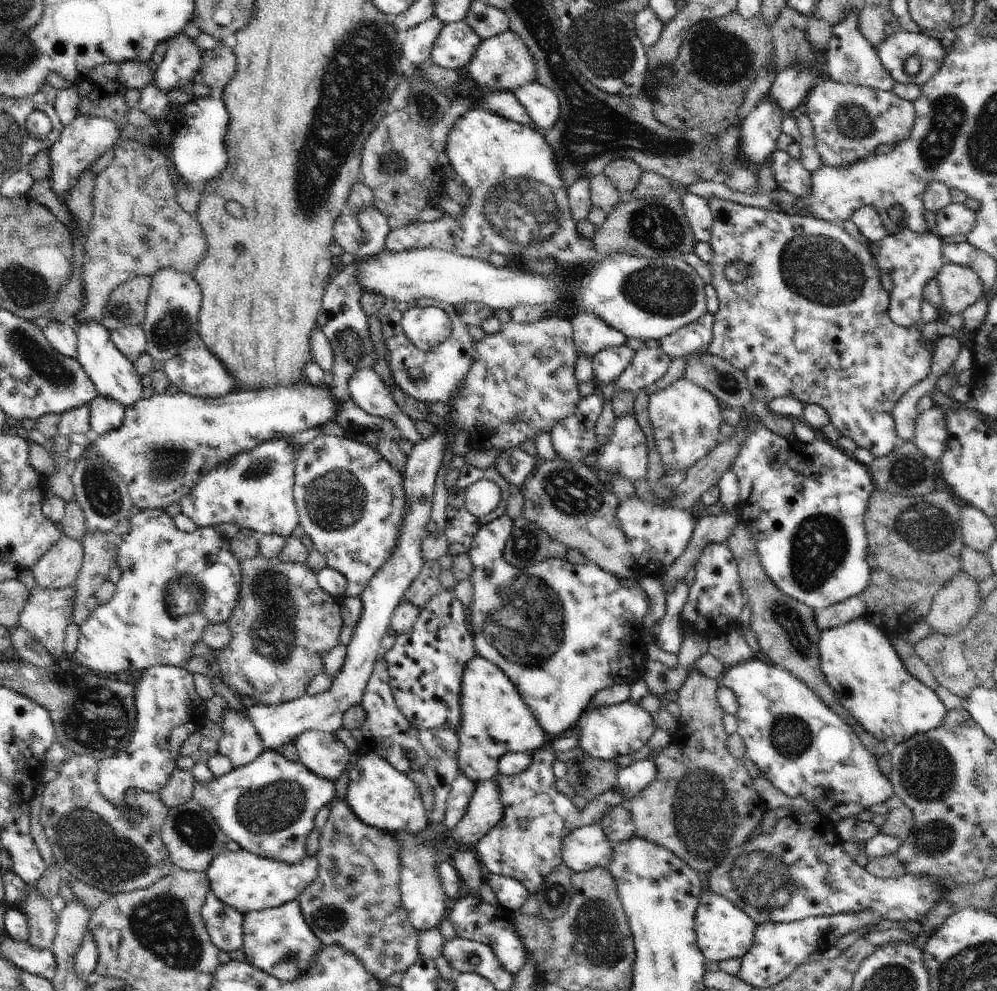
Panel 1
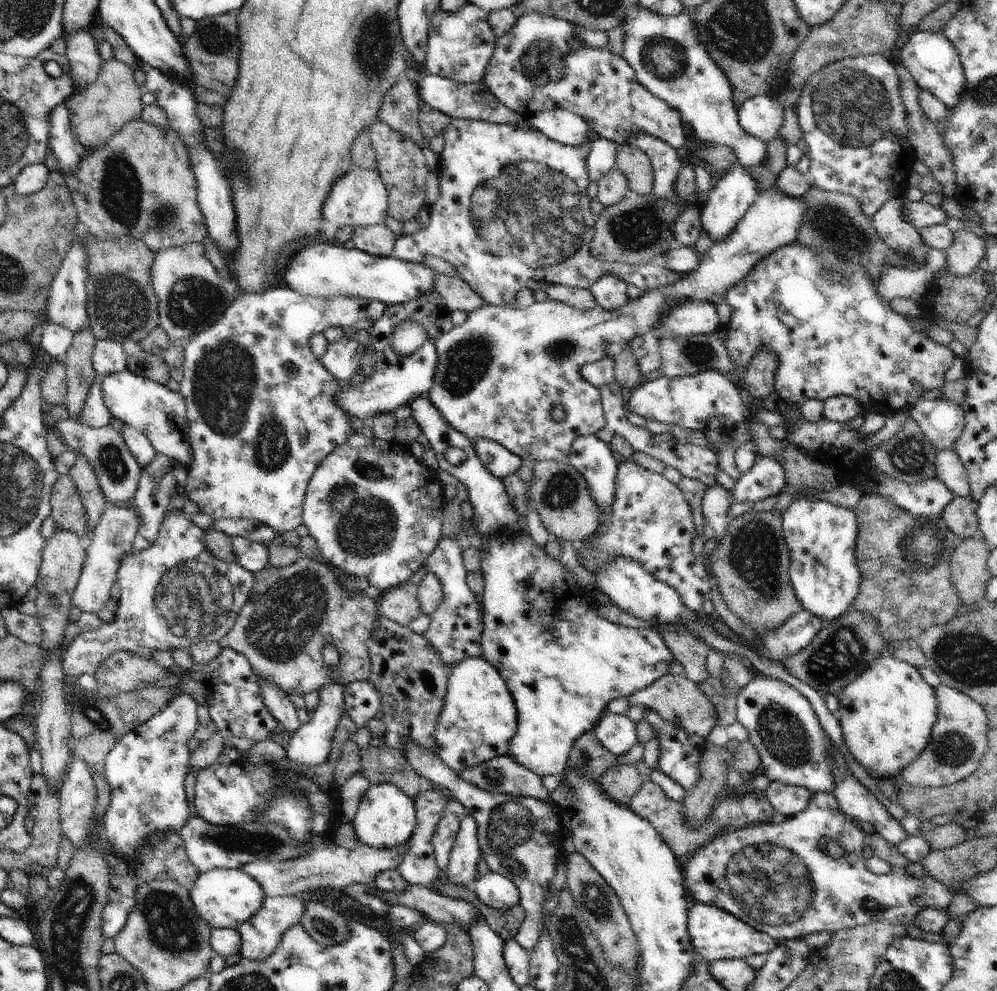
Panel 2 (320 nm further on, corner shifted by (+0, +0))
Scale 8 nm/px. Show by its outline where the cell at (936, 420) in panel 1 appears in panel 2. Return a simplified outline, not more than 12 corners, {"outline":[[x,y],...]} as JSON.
{"outline":[[920,399],[912,417],[941,451],[954,446],[965,412],[948,399]]}

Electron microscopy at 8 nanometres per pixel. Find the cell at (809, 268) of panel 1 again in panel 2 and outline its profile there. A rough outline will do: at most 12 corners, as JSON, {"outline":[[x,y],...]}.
{"outline":[[798,242],[726,292],[774,390],[889,417],[955,354],[861,264]]}

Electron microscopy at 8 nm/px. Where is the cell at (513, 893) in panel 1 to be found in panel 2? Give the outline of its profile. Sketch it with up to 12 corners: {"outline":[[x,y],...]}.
{"outline":[[494,871],[474,880],[478,900],[505,911],[519,903],[518,887]]}

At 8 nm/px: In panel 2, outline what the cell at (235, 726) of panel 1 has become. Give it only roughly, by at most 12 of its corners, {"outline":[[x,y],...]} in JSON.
{"outline":[[221,647],[196,675],[224,738],[258,741],[280,724],[250,661]]}

